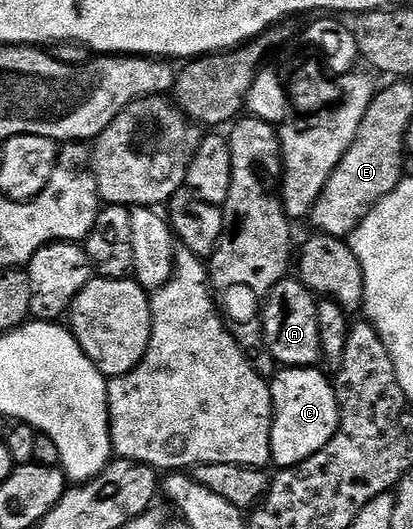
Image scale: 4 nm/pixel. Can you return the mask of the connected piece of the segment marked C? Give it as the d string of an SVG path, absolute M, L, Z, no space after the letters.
M282 367L275 372L269 382L272 403L274 404L274 422L272 423L272 447L270 455L273 464L279 470L291 469L316 455L338 434L338 425L342 422L342 406L338 399L335 382L330 381L318 367Z

